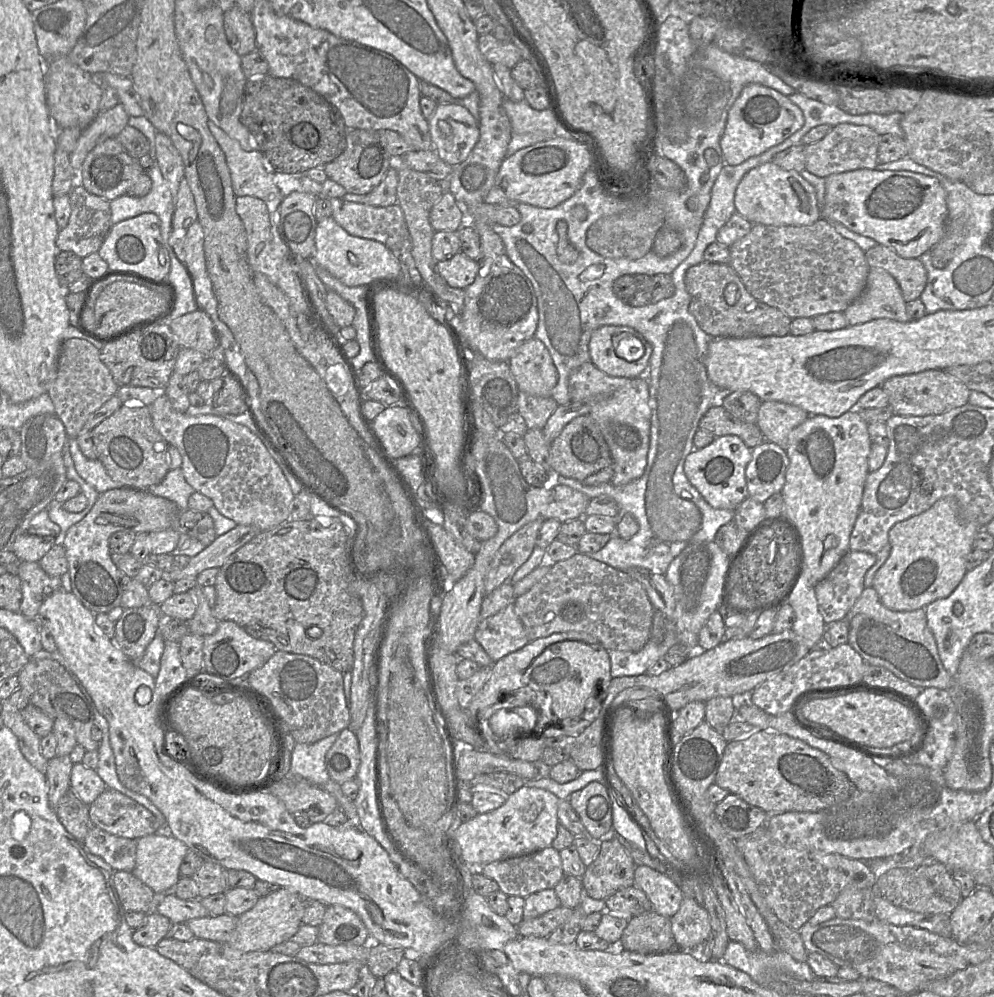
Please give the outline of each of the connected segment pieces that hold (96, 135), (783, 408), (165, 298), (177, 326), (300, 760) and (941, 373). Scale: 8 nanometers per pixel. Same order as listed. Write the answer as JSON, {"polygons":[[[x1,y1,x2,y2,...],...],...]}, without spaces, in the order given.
{"polygons":[[[121,103,99,112,90,125,85,128,73,151,69,154,72,168,78,173,86,155,98,144,109,138,117,138,128,124,129,116]],[[763,401,756,425,764,435,764,440,785,450,790,432,802,424,808,416,797,406,777,401]],[[120,280,106,286,99,294,93,311,97,321,96,333,114,336,130,328,147,323,156,315,167,311,174,301,169,287,144,286,132,281]],[[201,309,171,319,168,326,180,347,194,349,205,356,217,347,213,322]],[[338,734,325,737,315,743,296,743,291,756,290,775,300,777,315,786,323,786,330,780,326,767,326,754,337,740]],[[926,370,915,374,894,376,881,385,889,397,895,415,937,415,968,403,971,390,946,370]]]}

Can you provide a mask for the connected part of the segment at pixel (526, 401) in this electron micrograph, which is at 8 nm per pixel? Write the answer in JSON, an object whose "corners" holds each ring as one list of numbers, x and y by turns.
{"corners":[[519,391,518,412,528,429,542,430,556,408,557,403,552,397,537,397]]}

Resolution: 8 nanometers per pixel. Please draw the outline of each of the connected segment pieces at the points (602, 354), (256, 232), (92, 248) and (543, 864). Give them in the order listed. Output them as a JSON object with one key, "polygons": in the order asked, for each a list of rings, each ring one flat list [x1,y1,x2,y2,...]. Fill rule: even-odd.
{"polygons":[[[606,325,592,333,589,341,589,354,593,364,607,375,636,378,647,368,652,347,639,332,630,327]],[[237,196,236,212,243,222,246,234,246,254,253,273,265,275,273,284,281,289,294,305,296,312,306,312,306,302,303,295,301,279,294,264,294,257,288,246,282,240,278,227,271,227,270,214,265,203,251,196]],[[75,184,69,194,69,199,71,214,66,227,58,232,56,239,58,250,73,252,80,258,84,258,92,253,98,253,113,225,109,201,89,193,80,184]],[[552,846,531,854,491,862,481,868,474,868,474,871,496,881,499,889,507,896,523,898,541,890,554,889,564,875,560,853]]]}

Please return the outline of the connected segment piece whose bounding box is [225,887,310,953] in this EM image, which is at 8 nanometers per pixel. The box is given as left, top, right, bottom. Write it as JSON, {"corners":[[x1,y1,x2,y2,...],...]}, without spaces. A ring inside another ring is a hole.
{"corners":[[280,887,269,895,260,897,253,908,238,917,237,927,233,937,231,941,225,944,230,946,232,949,248,953,254,951,270,951,273,947,290,940,302,925,301,920,304,911,304,900,310,899,303,899,299,895]]}

